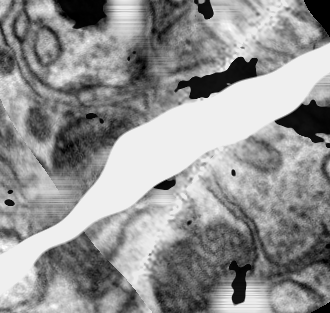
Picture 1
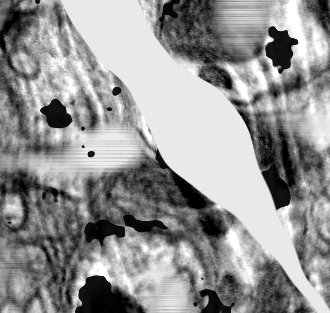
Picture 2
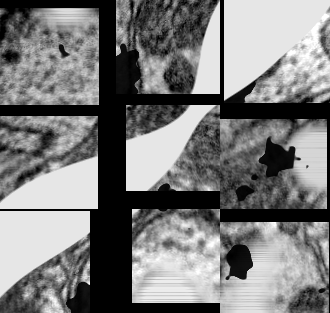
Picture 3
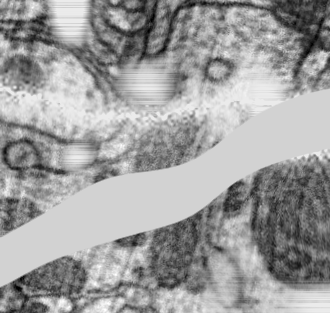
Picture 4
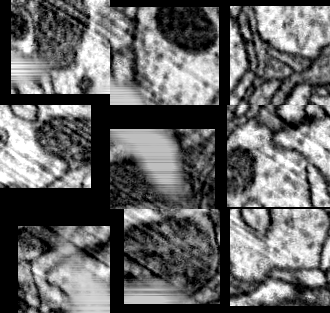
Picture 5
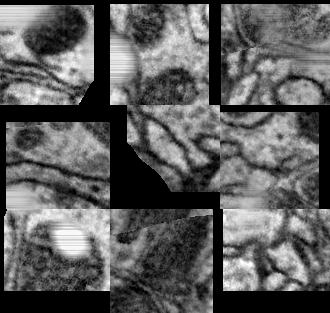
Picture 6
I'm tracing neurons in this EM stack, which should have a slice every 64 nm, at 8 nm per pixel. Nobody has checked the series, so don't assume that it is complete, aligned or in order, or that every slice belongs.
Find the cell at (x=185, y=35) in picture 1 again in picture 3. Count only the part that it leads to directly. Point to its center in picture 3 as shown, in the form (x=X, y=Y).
(x=11, y=166)

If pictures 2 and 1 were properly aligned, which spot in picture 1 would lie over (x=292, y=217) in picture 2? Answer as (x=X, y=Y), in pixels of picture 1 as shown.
(x=34, y=178)

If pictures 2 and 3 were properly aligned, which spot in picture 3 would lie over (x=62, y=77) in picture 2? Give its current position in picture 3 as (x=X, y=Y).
(x=50, y=65)

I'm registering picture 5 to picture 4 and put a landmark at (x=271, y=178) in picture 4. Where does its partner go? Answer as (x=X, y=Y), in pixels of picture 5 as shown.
(x=184, y=238)

